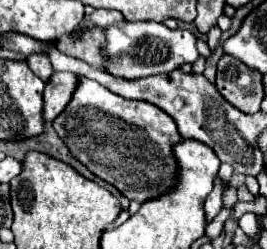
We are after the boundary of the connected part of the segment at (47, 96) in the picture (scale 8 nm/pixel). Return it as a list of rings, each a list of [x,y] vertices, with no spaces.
[[[54,72],[44,90],[44,118],[54,120],[70,102],[78,86],[78,76],[72,72]]]

